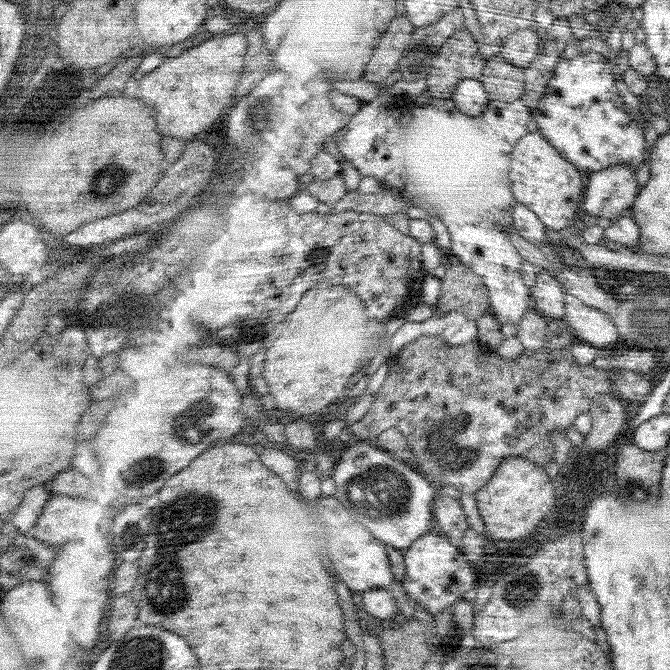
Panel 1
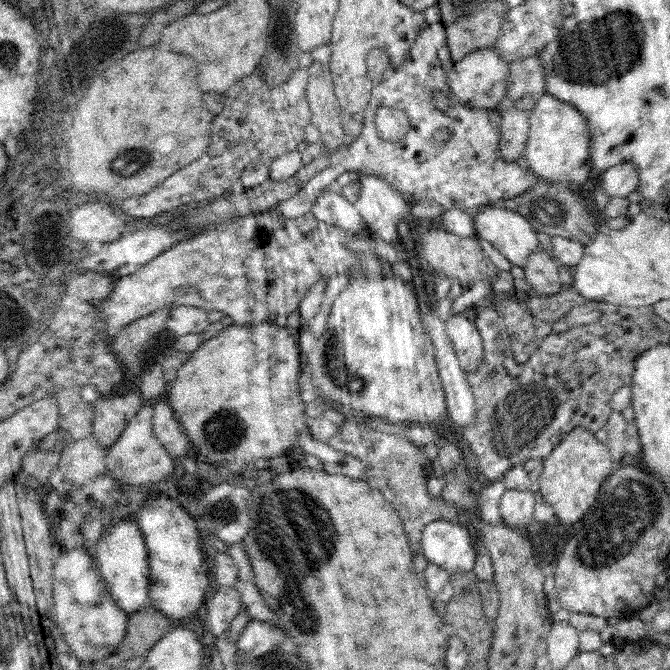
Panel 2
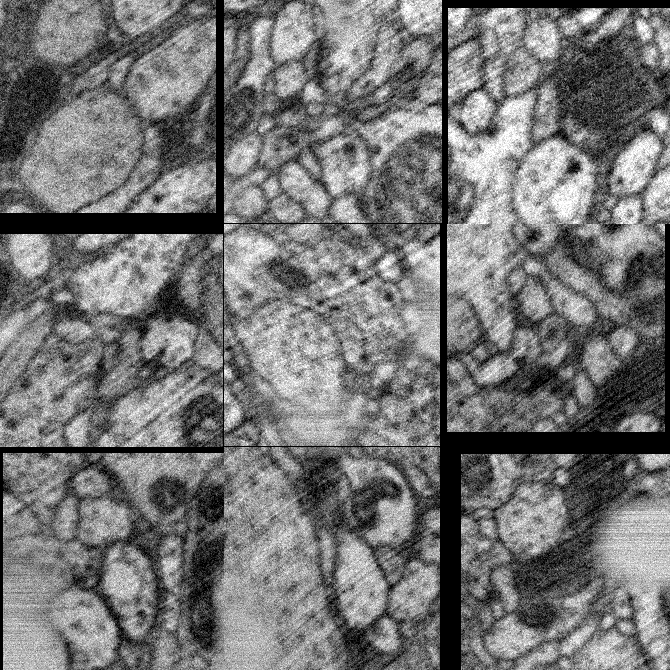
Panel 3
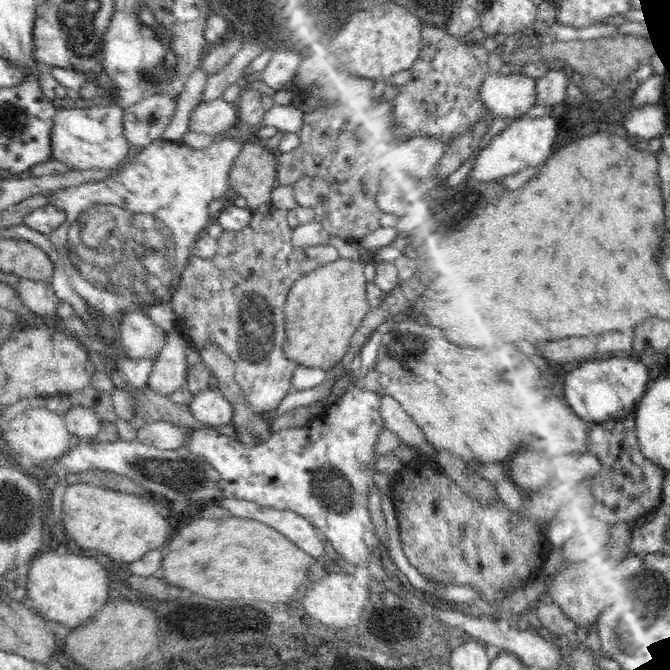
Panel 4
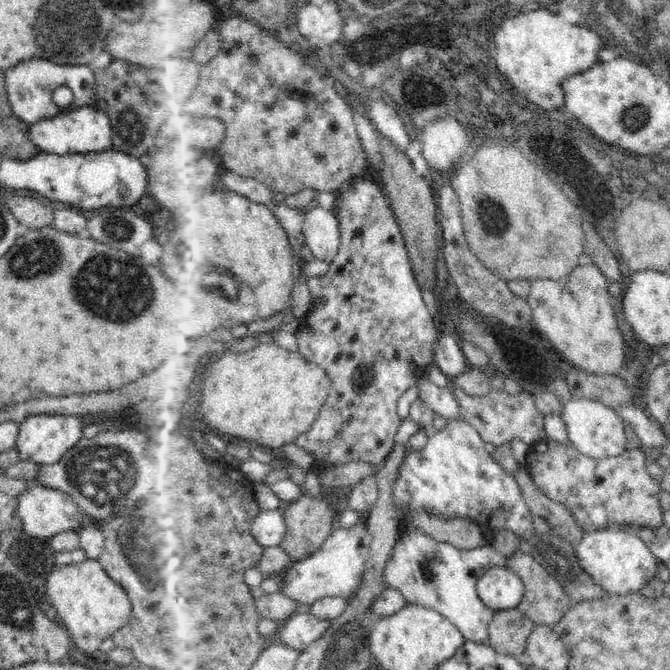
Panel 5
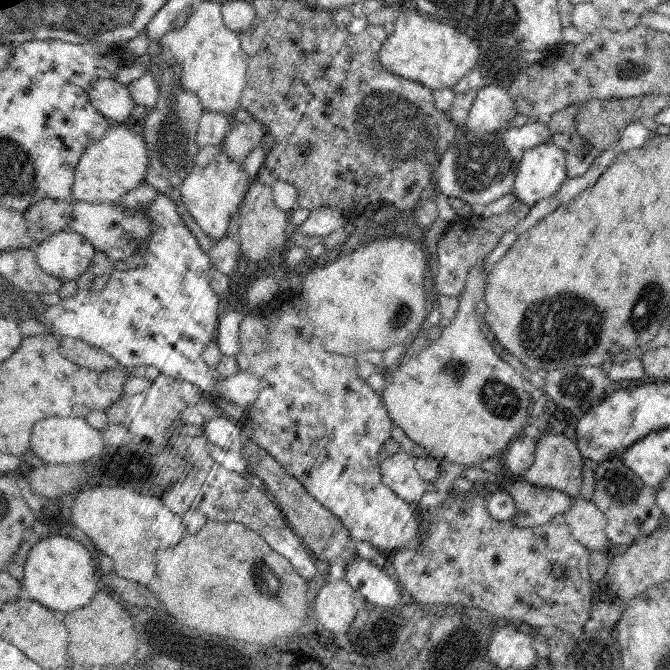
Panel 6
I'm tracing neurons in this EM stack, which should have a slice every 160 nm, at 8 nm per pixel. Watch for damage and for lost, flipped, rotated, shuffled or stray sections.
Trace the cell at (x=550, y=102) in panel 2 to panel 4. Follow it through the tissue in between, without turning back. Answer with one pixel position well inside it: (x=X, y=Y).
(x=87, y=138)

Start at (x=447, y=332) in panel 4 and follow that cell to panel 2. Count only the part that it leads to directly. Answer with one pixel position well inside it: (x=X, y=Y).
(x=334, y=558)

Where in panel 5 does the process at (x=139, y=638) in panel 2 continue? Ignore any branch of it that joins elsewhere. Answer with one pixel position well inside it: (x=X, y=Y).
(x=9, y=139)

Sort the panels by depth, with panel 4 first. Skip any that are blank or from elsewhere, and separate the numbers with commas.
4, 3, 1, 5, 6, 2

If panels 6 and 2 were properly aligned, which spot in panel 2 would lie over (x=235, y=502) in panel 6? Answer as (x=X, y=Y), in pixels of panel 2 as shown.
(x=225, y=157)

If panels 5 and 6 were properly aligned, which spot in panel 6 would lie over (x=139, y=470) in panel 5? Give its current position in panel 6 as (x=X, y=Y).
(x=449, y=190)

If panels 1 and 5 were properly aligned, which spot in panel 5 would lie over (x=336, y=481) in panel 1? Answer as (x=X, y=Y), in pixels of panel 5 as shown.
(x=129, y=426)

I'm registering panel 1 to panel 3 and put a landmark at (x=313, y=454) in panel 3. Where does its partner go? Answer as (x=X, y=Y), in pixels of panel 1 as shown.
(x=299, y=442)

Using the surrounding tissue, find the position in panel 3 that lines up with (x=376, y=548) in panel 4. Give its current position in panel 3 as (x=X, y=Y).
(x=58, y=312)

